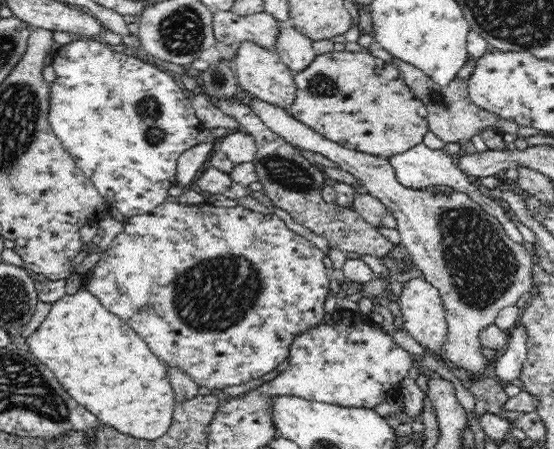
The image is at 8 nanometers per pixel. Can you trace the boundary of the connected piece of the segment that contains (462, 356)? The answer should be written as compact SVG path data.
M246 96L244 101L263 123L273 132L282 137L287 143L298 148L307 155L320 153L323 157L335 161L340 169L351 173L360 180L367 188L369 194L376 197L387 209L391 210L396 219L396 229L402 239L402 245L410 256L410 261L415 269L421 271L422 279L433 288L437 289L442 305L447 311L447 362L453 368L463 369L467 375L483 377L487 366L495 360L483 355L484 349L480 343L480 333L485 328L494 325L499 312L506 307L515 306L517 300L525 293L531 292L533 287L532 265L535 263L535 256L526 243L513 241L506 233L504 225L501 224L492 213L489 214L475 201L458 191L456 194L445 196L434 194L428 189L407 189L401 185L396 178L393 166L381 156L374 156L370 153L363 153L349 149L319 135L298 119L295 119L287 109L261 101L260 99Z

